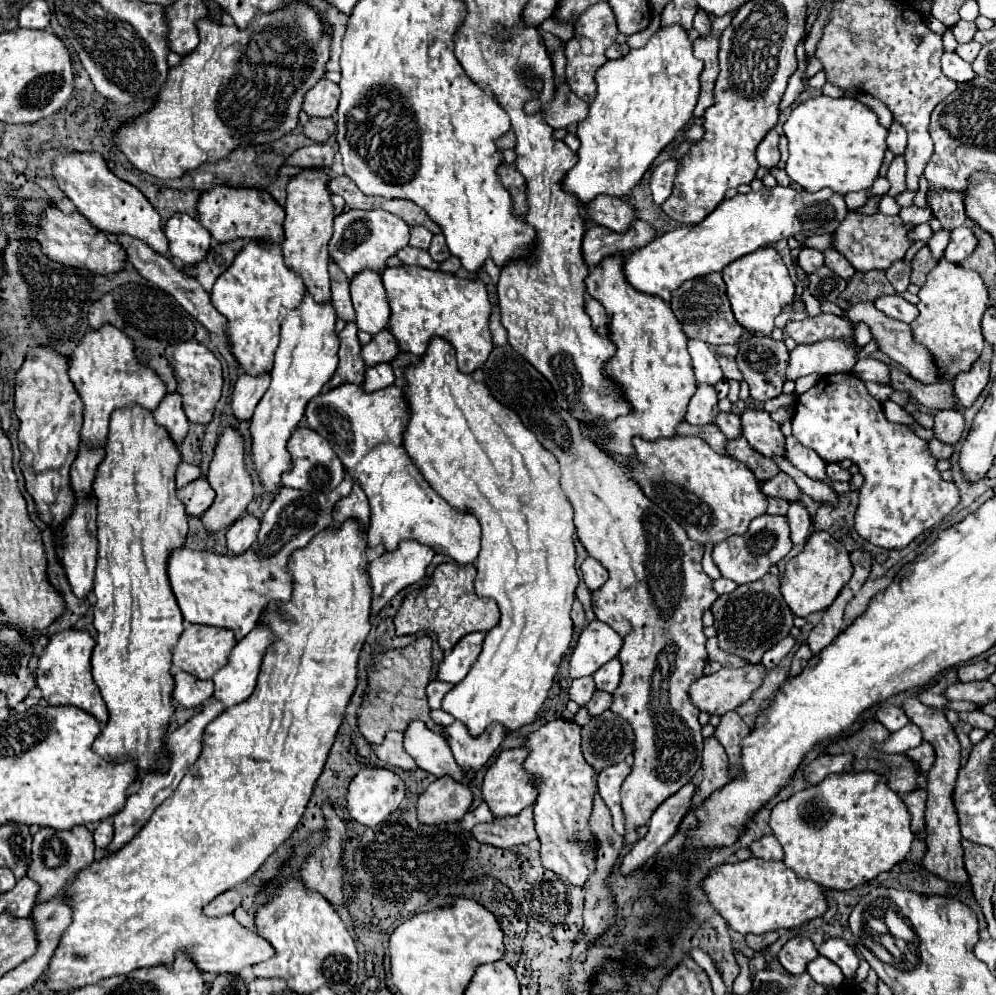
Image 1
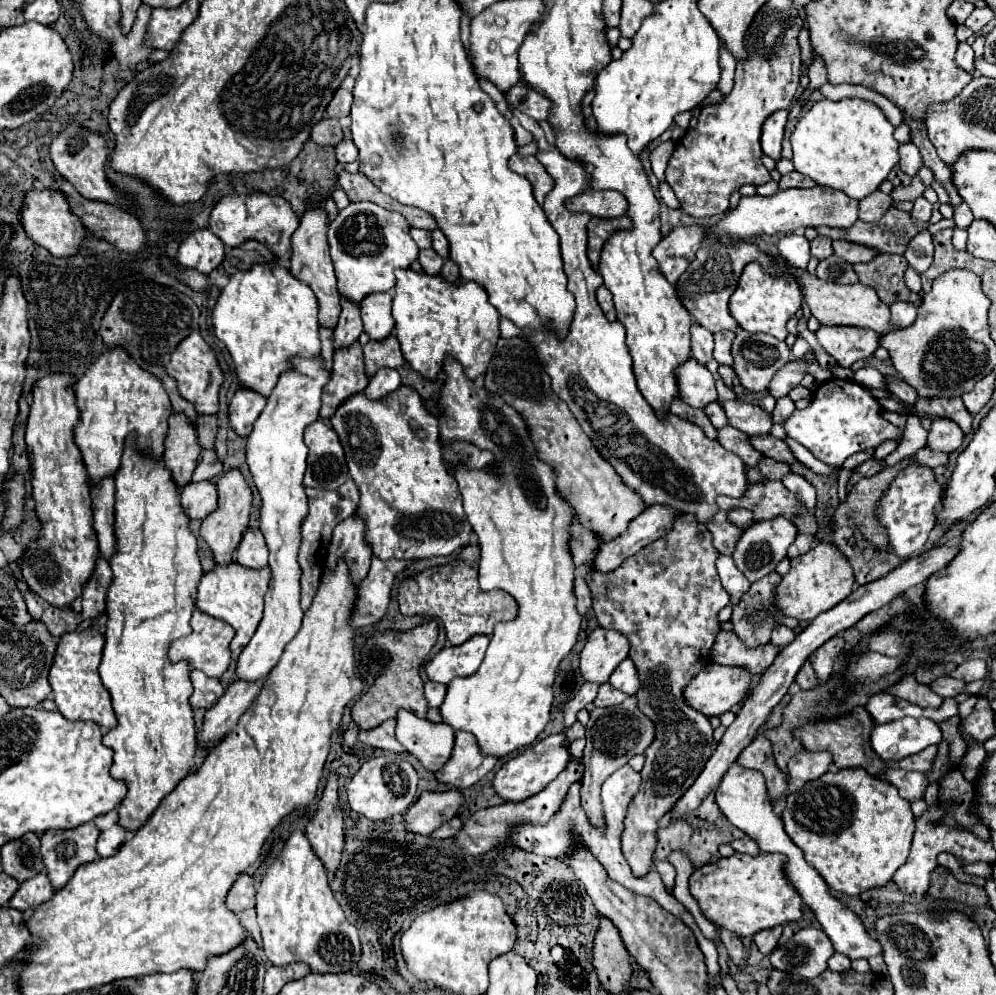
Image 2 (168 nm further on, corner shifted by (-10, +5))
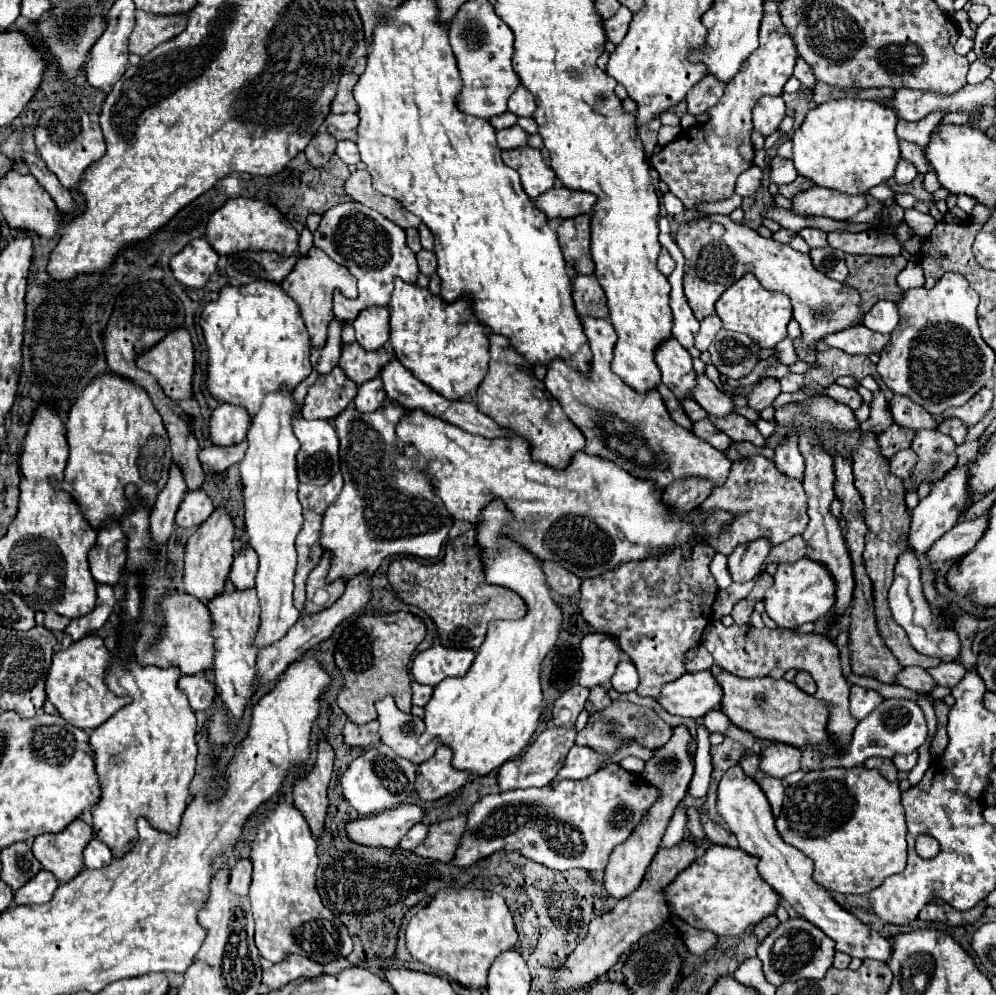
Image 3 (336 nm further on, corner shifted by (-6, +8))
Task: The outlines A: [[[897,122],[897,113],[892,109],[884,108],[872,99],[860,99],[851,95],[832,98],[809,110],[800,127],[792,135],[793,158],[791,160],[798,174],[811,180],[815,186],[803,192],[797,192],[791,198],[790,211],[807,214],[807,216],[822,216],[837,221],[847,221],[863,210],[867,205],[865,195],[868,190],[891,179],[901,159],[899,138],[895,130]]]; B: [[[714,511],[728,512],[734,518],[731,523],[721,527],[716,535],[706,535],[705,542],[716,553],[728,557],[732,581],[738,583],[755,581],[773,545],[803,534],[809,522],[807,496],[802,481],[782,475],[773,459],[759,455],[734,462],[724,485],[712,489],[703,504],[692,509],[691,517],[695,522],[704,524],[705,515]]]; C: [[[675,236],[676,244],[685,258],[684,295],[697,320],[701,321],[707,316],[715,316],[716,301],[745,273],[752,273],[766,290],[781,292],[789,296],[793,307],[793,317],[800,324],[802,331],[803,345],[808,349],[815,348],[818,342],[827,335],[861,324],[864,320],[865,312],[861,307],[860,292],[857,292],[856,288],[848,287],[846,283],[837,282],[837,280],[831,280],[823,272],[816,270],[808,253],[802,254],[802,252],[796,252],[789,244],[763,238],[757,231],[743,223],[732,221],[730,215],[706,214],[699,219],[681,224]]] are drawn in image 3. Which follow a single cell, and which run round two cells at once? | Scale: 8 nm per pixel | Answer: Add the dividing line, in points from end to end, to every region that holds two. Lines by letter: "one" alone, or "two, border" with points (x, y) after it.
A: two, border (815, 185), (832, 187), (850, 195), (864, 195)
B: two, border (772, 545), (765, 538), (756, 538), (740, 543), (727, 556)
C: one

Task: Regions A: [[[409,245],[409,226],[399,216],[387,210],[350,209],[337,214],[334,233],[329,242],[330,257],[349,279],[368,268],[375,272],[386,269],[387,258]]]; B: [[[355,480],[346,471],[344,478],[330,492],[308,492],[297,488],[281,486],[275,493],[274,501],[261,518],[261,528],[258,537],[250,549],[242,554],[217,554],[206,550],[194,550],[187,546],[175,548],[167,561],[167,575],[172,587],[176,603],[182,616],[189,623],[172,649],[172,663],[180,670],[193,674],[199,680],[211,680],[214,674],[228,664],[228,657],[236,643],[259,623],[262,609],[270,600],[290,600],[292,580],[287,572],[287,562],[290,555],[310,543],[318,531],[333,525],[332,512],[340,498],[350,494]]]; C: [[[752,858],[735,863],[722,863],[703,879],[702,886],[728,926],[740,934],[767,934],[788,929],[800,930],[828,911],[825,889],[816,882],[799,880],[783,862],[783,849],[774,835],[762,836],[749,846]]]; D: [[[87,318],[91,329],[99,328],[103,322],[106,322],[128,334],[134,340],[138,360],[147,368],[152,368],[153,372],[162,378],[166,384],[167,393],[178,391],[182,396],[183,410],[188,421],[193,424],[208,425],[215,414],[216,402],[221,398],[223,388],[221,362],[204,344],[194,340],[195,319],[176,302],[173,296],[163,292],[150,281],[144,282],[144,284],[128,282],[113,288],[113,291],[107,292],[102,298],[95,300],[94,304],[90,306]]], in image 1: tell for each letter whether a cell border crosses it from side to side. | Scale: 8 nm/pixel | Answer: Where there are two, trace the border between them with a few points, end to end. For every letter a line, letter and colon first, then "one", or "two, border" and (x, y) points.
A: one
B: two, border (189, 623), (226, 627), (234, 634), (237, 640)
C: two, border (752, 857), (767, 859), (782, 861)
D: two, border (193, 340), (189, 339), (170, 345), (165, 350), (165, 357), (173, 368), (177, 390)

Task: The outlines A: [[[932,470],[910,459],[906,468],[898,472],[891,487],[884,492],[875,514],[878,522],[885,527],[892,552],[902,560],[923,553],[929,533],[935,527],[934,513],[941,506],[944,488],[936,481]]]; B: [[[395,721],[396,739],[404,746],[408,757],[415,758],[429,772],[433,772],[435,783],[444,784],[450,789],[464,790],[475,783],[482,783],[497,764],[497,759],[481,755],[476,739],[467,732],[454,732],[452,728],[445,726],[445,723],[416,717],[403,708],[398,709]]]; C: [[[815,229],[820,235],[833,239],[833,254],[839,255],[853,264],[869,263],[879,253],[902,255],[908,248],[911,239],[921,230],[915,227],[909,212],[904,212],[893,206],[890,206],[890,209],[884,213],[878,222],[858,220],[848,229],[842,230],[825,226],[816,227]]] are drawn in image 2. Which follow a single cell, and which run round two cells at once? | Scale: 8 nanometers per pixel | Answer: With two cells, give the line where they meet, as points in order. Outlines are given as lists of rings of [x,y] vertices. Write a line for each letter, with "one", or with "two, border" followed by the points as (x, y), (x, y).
A: one
B: two, border (455, 732), (451, 751), (445, 763), (433, 772)
C: two, border (833, 240), (843, 237), (851, 242), (872, 246), (879, 252)

